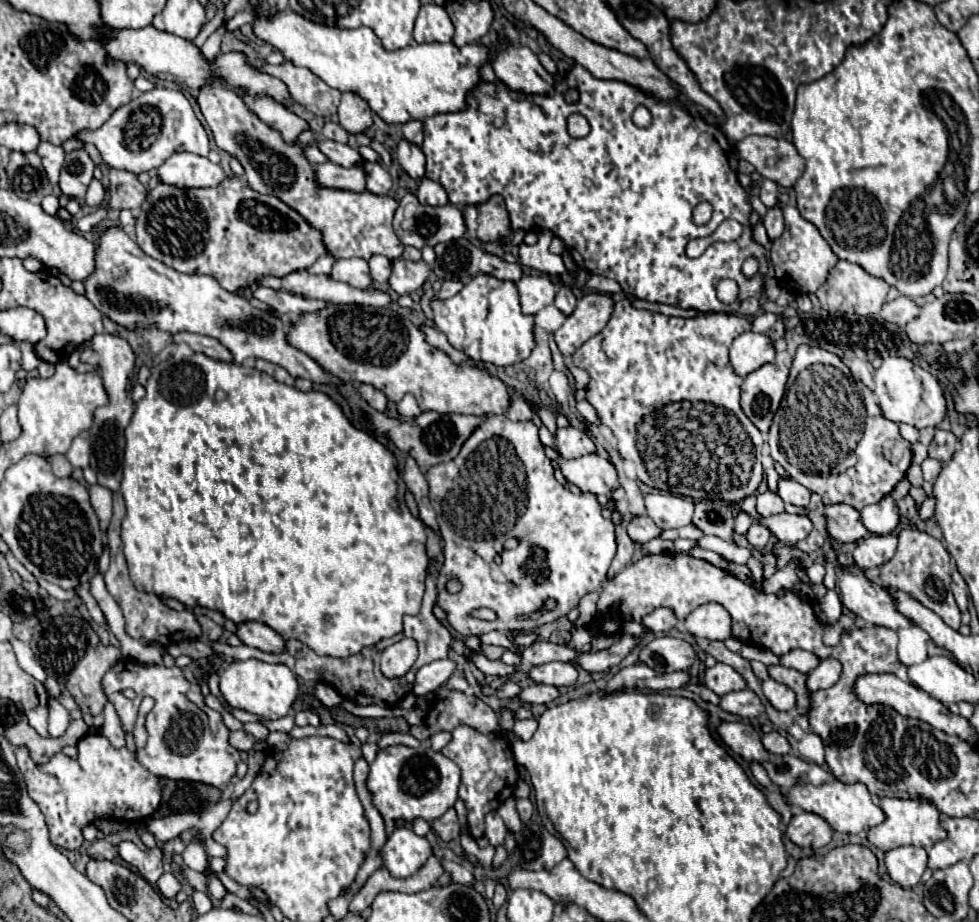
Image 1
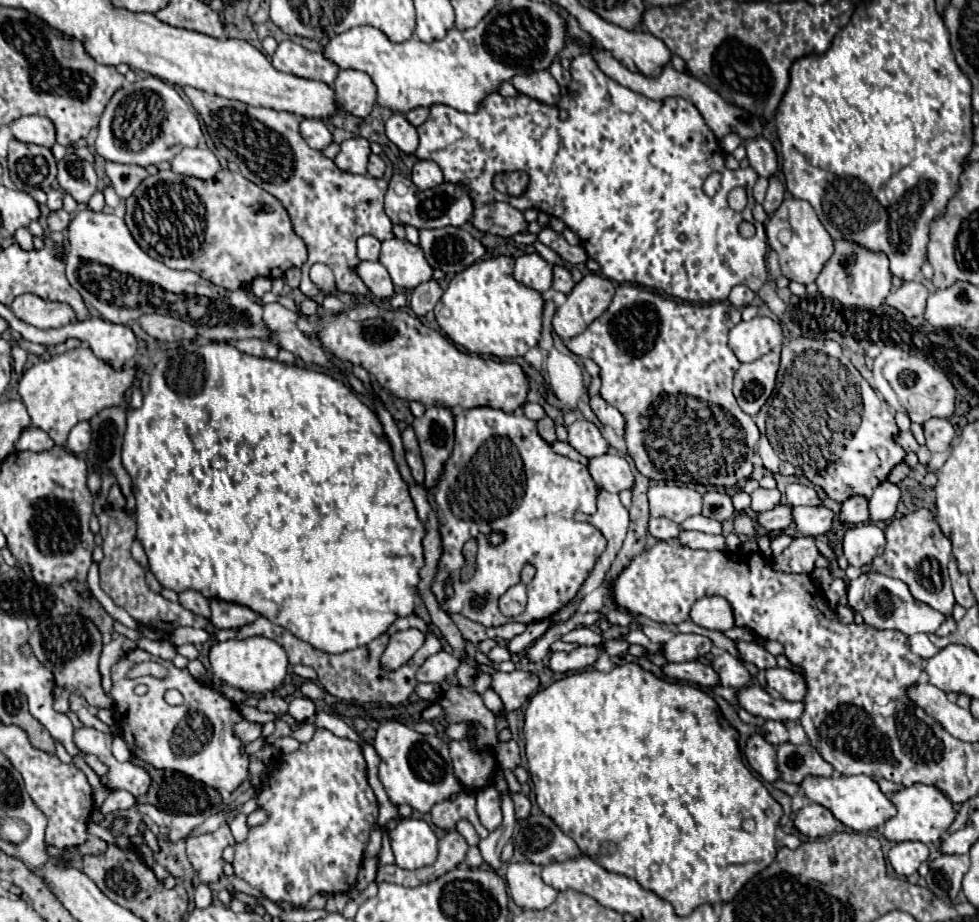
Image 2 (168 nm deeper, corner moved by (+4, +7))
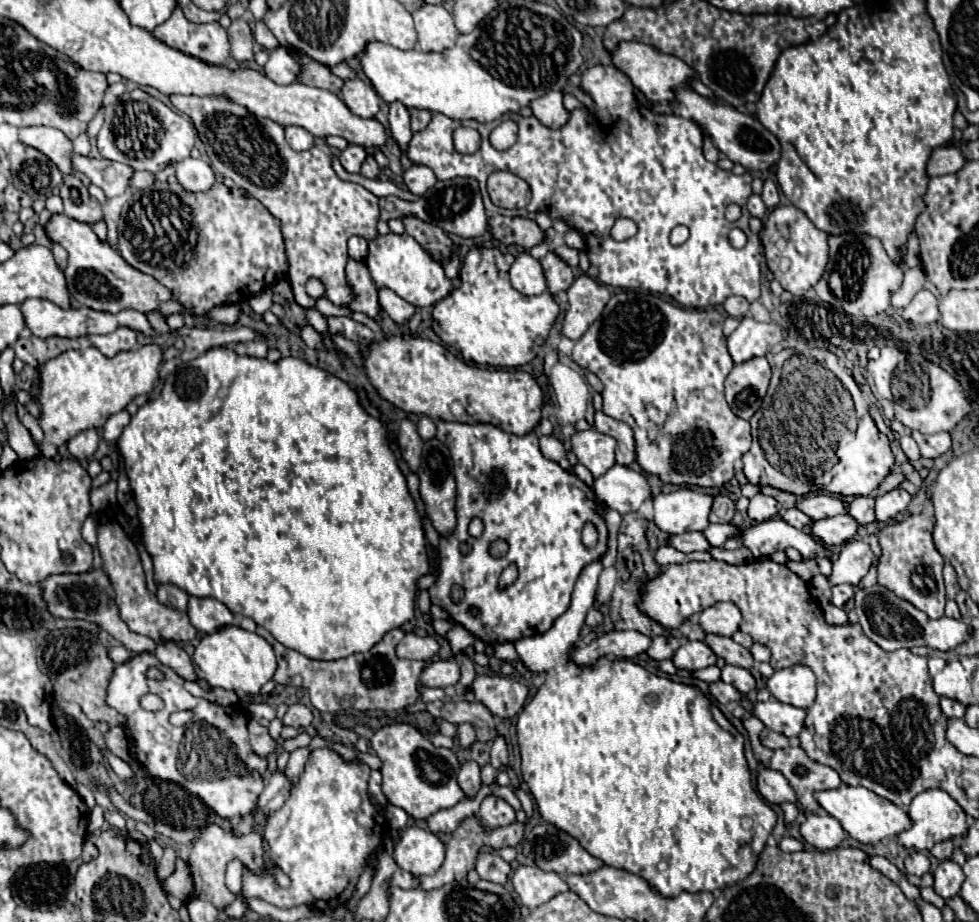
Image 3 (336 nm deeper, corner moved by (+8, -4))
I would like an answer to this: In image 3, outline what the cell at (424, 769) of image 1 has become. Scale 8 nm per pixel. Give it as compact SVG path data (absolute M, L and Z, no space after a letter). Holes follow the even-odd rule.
M392 724L380 728L372 738L370 746L382 760L382 792L390 804L402 808L416 820L426 820L438 810L452 808L464 798L464 792L456 784L460 762L448 748L436 748L410 724Z

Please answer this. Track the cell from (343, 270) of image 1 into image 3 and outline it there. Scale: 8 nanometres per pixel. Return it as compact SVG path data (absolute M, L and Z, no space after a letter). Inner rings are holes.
M380 288L378 290L378 302L382 306L382 310L394 320L394 322L406 322L414 312L416 308L412 304L408 304L406 300L402 300L398 294L394 294L392 290L388 288Z

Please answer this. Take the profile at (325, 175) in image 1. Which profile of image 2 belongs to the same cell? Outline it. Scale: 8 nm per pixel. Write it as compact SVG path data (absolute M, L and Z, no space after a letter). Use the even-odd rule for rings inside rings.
M352 137L342 143L340 153L336 155L334 163L348 173L366 175L366 165L370 157L370 143L364 137Z

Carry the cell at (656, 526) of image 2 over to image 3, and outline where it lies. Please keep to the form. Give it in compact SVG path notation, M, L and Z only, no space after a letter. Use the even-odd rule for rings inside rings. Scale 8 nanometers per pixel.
M684 532L682 536L670 536L670 546L674 546L680 552L694 552L694 550L708 550L710 544L702 536L702 532Z

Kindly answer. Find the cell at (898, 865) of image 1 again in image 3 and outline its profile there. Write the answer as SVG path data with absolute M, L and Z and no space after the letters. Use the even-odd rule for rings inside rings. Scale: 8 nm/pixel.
M910 852L910 854L904 858L904 868L906 868L906 874L924 876L926 872L930 872L930 860L928 860L928 856L922 854L922 852Z

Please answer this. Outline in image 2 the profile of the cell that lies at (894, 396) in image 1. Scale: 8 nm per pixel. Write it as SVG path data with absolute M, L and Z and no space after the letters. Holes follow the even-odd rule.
M886 345L874 359L872 373L875 388L888 402L889 408L894 412L906 412L914 423L923 424L933 417L949 418L954 413L956 389L952 381L924 357L906 353L896 345Z

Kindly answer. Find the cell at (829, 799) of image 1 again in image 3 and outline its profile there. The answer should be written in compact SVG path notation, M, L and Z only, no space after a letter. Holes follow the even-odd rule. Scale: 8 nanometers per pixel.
M840 786L834 790L822 790L822 792L814 792L814 798L820 804L820 808L824 808L830 816L834 816L842 824L842 828L862 844L876 844L886 836L896 836L908 830L912 824L908 814L902 808L894 806L892 802L880 798L878 794L862 786L856 786L856 788Z

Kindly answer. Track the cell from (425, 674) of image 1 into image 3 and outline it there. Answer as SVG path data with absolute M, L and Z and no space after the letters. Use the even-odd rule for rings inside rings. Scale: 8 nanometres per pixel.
M438 660L430 662L422 676L420 684L426 688L446 688L450 684L456 684L460 678L460 666L456 660Z

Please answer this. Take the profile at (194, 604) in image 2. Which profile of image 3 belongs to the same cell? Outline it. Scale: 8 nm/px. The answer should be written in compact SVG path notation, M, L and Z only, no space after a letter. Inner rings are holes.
M172 584L158 586L158 594L156 596L158 596L160 604L164 604L168 608L176 608L180 612L186 612L186 608L188 608L188 598L190 596L184 590L180 590L180 588L172 586Z

